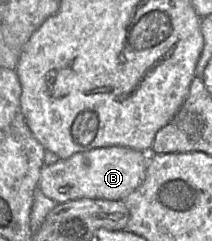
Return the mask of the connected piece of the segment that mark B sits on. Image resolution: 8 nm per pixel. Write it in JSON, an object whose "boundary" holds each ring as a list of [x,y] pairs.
{"boundary":[[[123,146],[78,152],[52,165],[44,165],[40,172],[39,188],[58,204],[80,198],[123,200],[144,181],[148,157],[149,153]]]}

